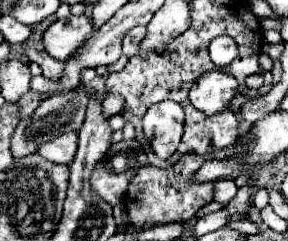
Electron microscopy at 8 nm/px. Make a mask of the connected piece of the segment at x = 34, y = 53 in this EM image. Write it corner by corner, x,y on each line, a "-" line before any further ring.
23,44
23,50
25,50
25,56
31,62
37,62
43,68
43,76
45,78
57,78
57,74
61,74
65,62
59,62
53,56
49,56
45,50
37,50
37,48
31,48
27,44

